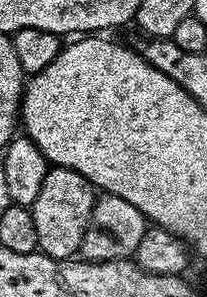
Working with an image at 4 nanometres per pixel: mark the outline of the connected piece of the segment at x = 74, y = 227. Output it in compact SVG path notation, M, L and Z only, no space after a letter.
M53 166L43 180L43 188L31 208L35 232L39 232L39 250L48 258L72 259L81 249L85 230L89 227L95 201L95 187L78 170Z

